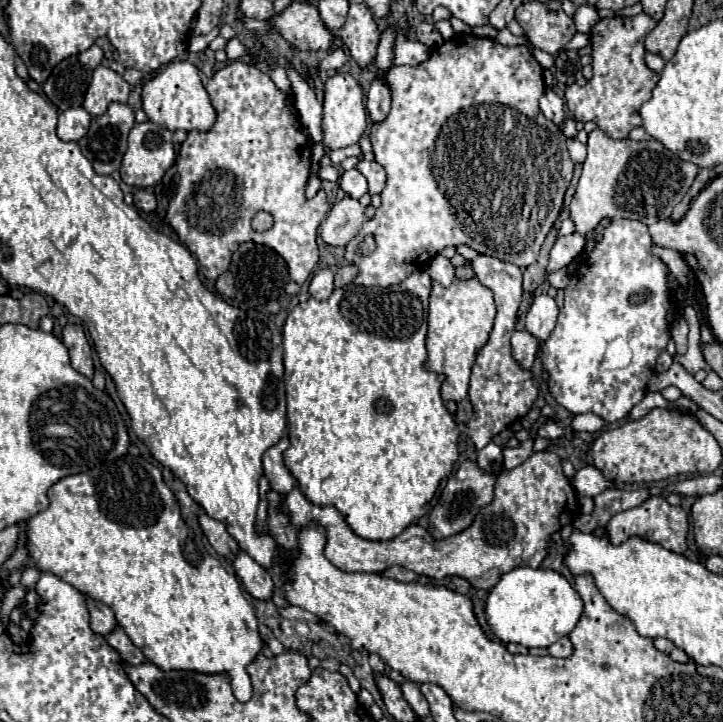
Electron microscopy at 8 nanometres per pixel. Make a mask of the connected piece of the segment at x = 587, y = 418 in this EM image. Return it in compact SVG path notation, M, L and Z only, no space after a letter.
M580 414L572 420L570 426L574 432L596 432L604 426L604 420L594 416L594 414Z

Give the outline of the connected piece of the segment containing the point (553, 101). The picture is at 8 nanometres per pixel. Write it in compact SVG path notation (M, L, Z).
M546 90L544 92L544 96L540 98L540 110L542 110L542 114L548 118L548 120L552 120L554 124L562 124L562 120L564 120L564 100L562 100L562 96L558 96L554 90Z

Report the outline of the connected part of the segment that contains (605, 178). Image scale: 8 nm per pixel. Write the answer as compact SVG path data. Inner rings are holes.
M596 128L588 134L588 158L570 204L570 218L580 234L592 232L604 218L628 218L646 226L654 224L654 220L668 220L696 174L696 164L682 162L658 140L612 140Z

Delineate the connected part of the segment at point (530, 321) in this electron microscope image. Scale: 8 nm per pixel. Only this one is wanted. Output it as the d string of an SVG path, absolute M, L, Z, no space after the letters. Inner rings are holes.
M538 292L526 314L526 330L538 340L538 346L544 346L546 340L550 338L550 332L556 326L556 316L558 316L556 300L544 292Z

